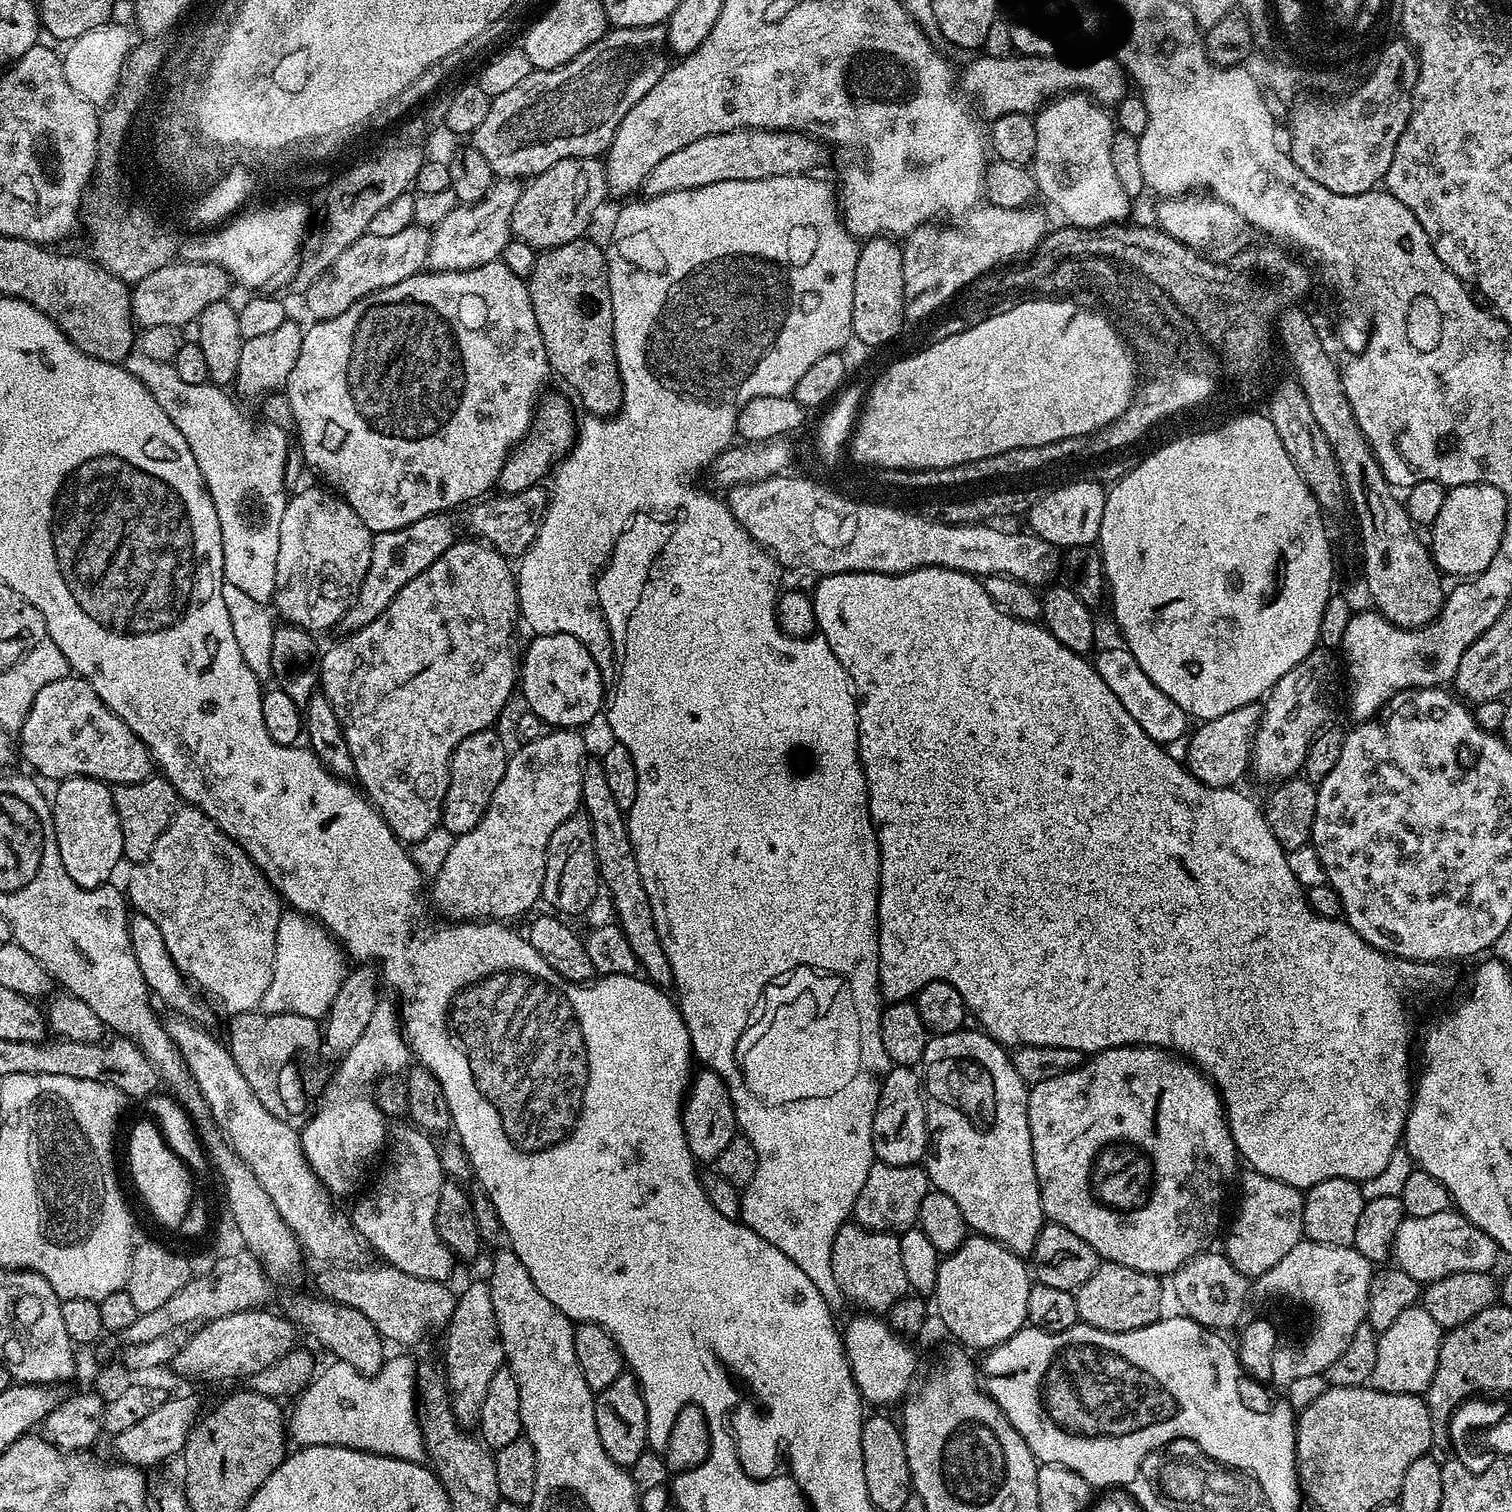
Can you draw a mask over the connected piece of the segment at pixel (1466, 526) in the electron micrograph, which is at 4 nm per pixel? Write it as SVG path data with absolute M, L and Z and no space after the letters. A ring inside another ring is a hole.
M1463 484L1446 491L1446 502L1430 525L1432 560L1445 577L1471 578L1490 566L1504 537L1506 498L1502 490L1489 484Z

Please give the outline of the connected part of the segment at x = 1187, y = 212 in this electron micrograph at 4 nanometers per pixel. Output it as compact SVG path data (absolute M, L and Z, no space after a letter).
M1206 192L1185 193L1182 196L1167 197L1156 210L1159 229L1187 247L1199 252L1207 260L1215 256L1225 256L1229 261L1236 254L1255 243L1257 232L1252 224L1233 207Z

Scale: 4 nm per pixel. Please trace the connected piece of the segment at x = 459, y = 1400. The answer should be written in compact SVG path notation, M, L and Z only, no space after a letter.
M480 1278L468 1284L456 1297L454 1314L446 1329L444 1340L444 1378L448 1382L448 1401L454 1418L465 1430L479 1425L482 1402L486 1402L486 1390L494 1374L505 1363L504 1347L494 1318L494 1302L490 1302L490 1286L487 1279Z

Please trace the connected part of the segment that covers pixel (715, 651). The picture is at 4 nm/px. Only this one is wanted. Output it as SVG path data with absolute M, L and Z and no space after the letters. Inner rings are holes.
M805 174L805 175L803 175L803 176L775 176L775 177L774 177L774 178L762 178L762 179L761 179L761 180L735 180L735 181L734 181L734 182L714 182L714 183L713 183L713 184L711 184L711 185L710 185L710 186L698 186L698 187L697 187L697 188L695 188L695 189L694 189L694 190L678 190L678 191L677 191L677 192L671 192L671 193L670 193L670 194L662 194L662 195L661 195L661 196L654 196L654 197L651 197L651 198L644 198L644 199L641 199L641 201L642 201L642 202L641 202L641 204L628 204L628 205L626 205L626 206L625 206L625 208L624 208L624 209L622 209L622 210L621 210L621 212L620 212L620 213L618 213L618 214L617 214L617 216L616 216L616 221L614 221L614 222L613 222L613 224L612 224L612 236L613 236L613 240L612 240L612 245L610 245L610 246L609 246L609 245L607 245L607 248L606 248L606 255L607 255L607 257L608 257L608 281L609 281L609 282L610 282L610 298L611 298L611 299L612 299L612 309L613 309L613 310L614 310L614 326L613 326L613 327L612 327L612 337L613 337L613 338L614 338L614 350L615 350L615 351L616 351L616 361L617 361L617 362L618 362L618 370L619 370L619 371L620 371L620 382L621 382L621 384L622 384L622 402L621 402L621 403L620 403L620 410L619 410L619 412L617 412L617 413L616 413L616 415L614 415L614 416L609 416L609 417L607 417L607 418L605 418L605 417L603 417L603 416L593 416L593 415L591 415L591 414L588 414L588 415L585 415L585 416L584 416L584 417L583 417L583 418L584 418L584 419L585 419L585 420L583 420L583 419L581 419L581 420L580 420L580 421L579 421L579 424L578 424L578 431L577 431L577 433L576 433L576 438L575 438L575 441L574 441L574 443L573 443L573 445L572 445L572 447L571 447L571 449L570 449L570 451L569 451L569 453L568 453L568 455L567 455L567 456L565 456L565 457L563 457L563 459L561 459L561 460L560 460L560 461L559 461L559 463L557 463L557 464L556 464L556 465L555 465L555 468L554 468L554 471L553 471L553 472L552 472L552 473L551 473L551 476L550 476L550 481L551 481L551 480L552 480L552 488L551 488L551 487L550 487L550 491L549 491L549 492L548 492L548 493L547 493L547 495L548 495L548 502L547 502L547 504L546 504L546 506L545 506L545 510L544 510L544 516L543 516L543 517L542 517L542 518L541 518L541 522L540 522L540 527L539 527L539 528L538 528L538 530L537 530L537 534L536 534L536 536L535 536L535 538L533 538L533 542L532 542L532 544L531 544L531 545L530 545L530 546L529 546L529 548L528 548L528 549L527 549L527 550L525 550L525 552L524 552L524 555L523 555L523 556L521 556L521 557L519 557L519 560L518 560L518 571L517 571L517 572L516 572L516 573L515 573L515 577L516 577L516 599L517 599L517 601L518 601L518 616L519 616L519 619L520 619L520 620L521 620L521 621L522 621L522 624L525 624L525 626L526 626L526 627L528 627L528 628L529 628L529 630L530 630L530 631L529 631L529 633L532 633L532 634L535 634L535 635L537 635L537 636L541 636L541 635L542 635L542 634L570 634L570 635L571 635L571 636L573 636L573 637L574 637L574 638L578 638L578 642L582 642L582 646L586 646L586 650L590 650L590 651L591 651L591 652L593 652L593 653L595 653L595 652L596 652L596 651L597 651L597 648L598 648L598 646L597 646L597 645L596 645L596 644L609 644L609 648L608 648L608 652L599 652L599 651L597 651L597 652L596 652L596 653L595 653L595 658L596 658L596 665L597 665L597 666L598 666L598 670L599 670L599 671L600 671L600 672L603 672L603 674L604 674L604 686L605 686L605 689L606 689L606 691L605 691L605 693L604 693L604 707L603 707L603 711L604 711L604 712L605 712L605 713L606 713L606 716L607 716L607 712L608 712L608 728L609 728L609 730L610 730L610 731L612 731L612 737L611 737L611 739L612 739L612 740L613 740L613 741L615 741L615 743L618 743L618 744L621 744L621 745L622 745L622 746L626 746L626 750L628 750L628 751L629 751L629 752L630 752L630 758L634 758L634 770L636 770L636 771L637 771L637 772L638 772L638 794L637 794L637 795L636 795L636 797L635 797L635 798L634 798L634 806L630 806L630 807L629 807L629 808L628 808L628 809L627 809L627 810L626 810L626 819L627 819L627 822L628 822L628 837L629 837L629 838L630 838L630 846L631 846L631 847L632 847L632 849L633 849L633 850L634 850L634 858L635 858L635 859L636 859L636 861L637 861L637 862L638 862L638 874L642 874L642 886L646 886L646 894L647 894L647 895L648 895L648 897L649 897L649 898L650 898L650 908L651 908L651 909L652 909L652 910L654 910L654 926L655 926L655 927L656 927L656 929L657 929L657 930L658 930L658 934L659 934L659 935L660 935L660 941L661 941L661 942L662 942L662 950L663 950L663 951L664 951L664 953L665 953L665 954L666 954L666 958L667 958L667 959L668 959L668 961L669 961L669 962L670 962L670 966L671 966L671 967L672 967L672 984L673 984L673 985L674 985L674 989L675 989L675 988L676 988L676 992L675 992L675 991L674 991L674 996L675 996L675 999L676 999L676 1000L677 1000L677 1001L678 1001L678 1007L679 1007L679 1009L680 1009L680 1013L682 1013L682 1014L683 1014L683 1015L684 1015L684 1021L685 1021L685 1022L686 1022L686 1026L687 1026L687 1027L688 1027L688 1033L689 1033L689 1034L690 1034L690 1042L691 1042L691 1043L692 1043L692 1054L693 1054L693 1057L695 1057L695 1059L696 1059L696 1060L697 1060L697 1061L699 1061L699 1063L700 1063L700 1060L701 1060L701 1062L702 1062L702 1063L704 1063L704 1064L701 1064L701 1065L703 1065L703 1067L704 1067L704 1068L705 1068L705 1069L707 1069L707 1071L710 1071L710 1072L716 1072L716 1073L718 1073L718 1074L719 1074L719 1076L721 1076L721 1078L723 1078L723 1079L724 1079L724 1080L725 1080L725 1078L726 1078L726 1077L727 1077L727 1076L728 1076L728 1074L722 1074L722 1073L724 1073L724 1072L730 1072L730 1070L732 1070L732 1064L730 1064L730 1062L732 1062L732 1063L736 1063L736 1070L737 1070L737 1071L738 1071L738 1072L739 1072L739 1073L741 1073L741 1074L742 1074L742 1075L743 1075L743 1076L742 1076L742 1081L741 1081L741 1084L743 1084L743 1086L744 1086L744 1088L745 1088L745 1091L746 1091L746 1092L748 1092L748 1097L750 1097L750 1099L751 1099L751 1101L752 1101L752 1102L753 1102L753 1104L754 1104L754 1106L756 1106L756 1107L757 1107L757 1110L758 1110L758 1112L759 1112L759 1115L756 1115L756 1116L754 1116L754 1117L751 1117L751 1120L750 1120L750 1118L749 1118L749 1117L748 1117L748 1115L746 1115L746 1108L748 1108L748 1104L738 1104L738 1111L736 1111L736 1122L737 1122L737 1125L740 1125L740 1126L744 1126L744 1123L746 1123L746 1124L748 1124L748 1123L749 1123L749 1124L750 1124L750 1126L749 1126L749 1128L748 1128L748 1129L746 1129L746 1132L747 1132L747 1137L748 1137L748 1141L750 1141L750 1143L752 1143L752 1144L754 1144L754 1145L758 1145L758 1151L759 1151L759 1154L760 1154L760 1157L759 1157L759 1158L758 1158L758 1171L757 1171L757 1172L755 1172L755 1174L754 1174L754 1178L753 1178L753 1179L752 1179L752 1181L751 1181L751 1182L749 1182L749 1183L748 1183L748 1185L746 1185L746 1187L745 1187L745 1188L744 1188L744 1189L743 1189L743 1190L742 1190L742 1191L741 1191L741 1193L740 1193L740 1219L739 1219L739 1221L740 1221L740 1223L742 1223L742 1224L744 1224L744 1225L745 1225L745 1226L746 1226L746 1227L748 1227L748 1228L749 1228L749 1229L750 1229L750 1230L754 1230L754 1231L755 1231L755 1232L757 1232L757 1233L758 1233L758 1234L759 1234L759 1236L761 1236L761 1237L762 1237L762 1238L766 1238L766 1242L770 1242L770 1246L778 1246L778 1250L782 1250L782 1254L786 1254L786 1258L790 1258L790 1262L794 1262L794 1266L798 1266L798 1270L802 1270L802 1274L806 1274L806 1278L810 1278L810 1282L814 1282L814 1286L818 1286L818 1294L822 1294L822 1298L826 1298L826 1302L827 1302L827 1303L828 1303L828 1304L829 1304L829 1305L830 1305L830 1307L832 1307L832 1311L833 1311L833 1313L836 1313L836 1314L840 1314L840 1311L842 1311L842 1310L843 1310L843 1308L844 1308L844 1307L846 1307L846 1301L845 1301L845 1299L844 1299L844 1291L842 1291L842 1289L841 1289L841 1288L840 1288L840 1287L839 1287L839 1286L838 1286L838 1281L836 1281L836 1280L835 1280L835 1279L834 1279L834 1266L833 1266L833 1265L832 1265L832 1247L833 1247L833 1246L834 1246L834 1238L835 1238L835 1237L836 1237L836 1235L837 1235L837 1234L838 1234L838 1230L839 1230L839 1229L840 1229L840 1227L842 1227L842 1225L843 1225L843 1224L846 1224L846 1223L849 1223L849 1220L850 1220L850 1217L851 1217L851 1215L852 1215L852 1207L853 1207L853 1206L854 1206L854 1202L855 1202L855 1201L856 1201L856 1199L857 1199L857 1198L858 1198L858 1193L859 1193L859 1192L861 1192L861 1191L862 1191L862 1186L863 1186L863 1185L864 1185L864 1184L865 1184L865 1182L866 1182L866 1174L870 1174L870 1166L871 1166L871 1165L872 1165L872 1163L873 1163L873 1162L874 1162L874 1161L875 1161L875 1160L876 1160L876 1155L875 1155L875 1154L874 1154L874 1146L873 1146L873 1145L872 1145L872 1127L873 1127L873 1126L874 1126L874 1114L875 1114L875 1113L876 1113L876 1107L877 1107L877 1106L878 1106L878 1098L879 1098L879 1097L880 1097L880 1091L881 1091L881 1090L882 1090L882 1082L883 1082L883 1081L884 1081L884 1080L885 1080L885 1078L887 1078L887 1076L888 1076L888 1074L889 1074L889 1072L891 1072L891 1071L892 1071L892 1069L893 1069L893 1067L894 1067L894 1065L893 1065L893 1063L892 1063L892 1059L890 1059L890 1057L889 1057L889 1056L888 1056L888 1055L887 1055L887 1054L886 1054L886 1046L882 1046L882 1038L881 1038L881 1037L880 1037L880 1012L879 1012L879 1010L880 1010L880 1009L881 1009L881 1006L882 1006L882 1004L881 1004L881 1000L882 1000L882 997L881 997L881 994L880 994L880 979L879 979L879 978L878 978L878 930L879 930L879 929L880 929L880 923L879 923L879 922L878 922L878 898L879 898L879 897L880 897L880 847L879 847L879 846L878 846L878 842L877 842L877 841L876 841L876 827L874 827L874 825L872 825L872 815L871 815L871 814L870 814L870 810L869 810L869 809L868 809L868 783L867 783L867 782L866 782L866 778L865 778L865 777L864 777L864 767L862 767L862 765L861 765L861 764L860 764L860 739L859 739L859 738L858 738L858 718L857 718L857 717L856 717L856 705L857 705L857 703L858 703L858 701L857 701L857 699L856 699L856 694L855 694L855 691L854 691L854 689L853 689L853 687L852 687L852 681L851 681L851 680L849 680L849 679L848 679L848 675L847 675L847 674L846 674L846 670L845 670L845 669L844 669L844 667L843 667L843 666L842 666L842 662L838 662L838 658L837 658L837 657L836 657L836 655L835 655L835 654L834 654L834 650L830 650L830 642L826 642L826 638L825 638L825 637L824 637L824 636L821 636L821 635L819 635L819 634L813 634L813 635L811 635L811 636L788 636L788 635L787 635L787 634L786 634L786 633L785 633L785 632L783 632L783 631L782 631L782 629L780 629L780 627L779 627L779 626L777 626L777 624L776 624L776 602L777 602L777 600L779 600L779 599L780 599L780 597L781 597L781 595L782 595L782 587L781 587L781 588L780 588L780 575L782 575L782 569L781 569L781 567L780 567L780 565L779 565L779 564L777 564L777 562L776 562L776 560L775 560L775 559L774 559L774 558L773 558L773 557L772 557L772 555L771 555L771 554L770 554L770 553L768 553L768 552L765 552L765 551L764 551L764 548L763 548L763 547L762 547L762 546L761 546L761 544L760 544L760 543L758 543L758 541L756 541L756 540L755 540L755 539L754 539L754 538L750 538L750 534L749 534L749 533L748 533L748 531L746 531L746 529L744 529L744 528L743 528L743 527L742 527L742 525L741 525L741 524L739 524L739 523L738 523L738 521L737 521L737 520L736 520L736 519L735 519L735 518L734 518L734 514L733 514L733 513L732 513L732 511L730 511L730 509L728 509L728 505L727 505L727 503L725 503L725 501L724 501L724 500L723 500L723 499L721 499L721 497L720 497L720 500L719 500L719 498L718 498L718 497L716 497L716 496L711 496L711 494L710 494L710 493L708 493L708 492L703 492L703 490L702 490L702 489L700 489L700 488L695 488L695 486L694 486L694 485L692 485L692 484L688 484L688 483L690 483L690 482L691 482L691 480L692 480L692 475L694 475L694 474L695 474L695 472L700 472L700 471L702 471L702 473L703 473L703 472L704 472L704 471L705 471L705 469L707 469L707 468L708 468L708 467L709 467L709 465L711 465L711 464L712 464L712 462L713 462L713 460L714 460L714 459L715 459L715 457L716 457L716 456L718 456L718 455L720 455L720 454L722 454L722 452L723 452L723 451L725 451L725 450L726 450L726 449L728 449L728 447L729 447L729 446L730 446L730 445L731 445L731 444L732 444L732 443L733 443L733 440L734 440L734 439L732 439L732 436L733 436L733 438L734 438L734 437L735 437L735 436L736 436L736 435L737 435L737 425L736 425L736 424L735 424L735 423L732 423L732 422L730 422L730 424L724 424L724 412L731 412L731 414L736 414L736 413L738 413L738 412L739 412L739 411L740 411L740 409L741 409L741 408L742 408L742 407L744 407L744 406L745 406L745 405L746 405L746 404L747 404L747 403L748 403L748 402L750 402L750 401L751 401L751 400L752 400L752 399L754 399L754 398L755 398L755 397L756 397L756 396L783 396L783 397L791 397L791 396L792 396L792 395L793 395L793 392L794 392L794 390L795 390L795 384L796 384L796 383L797 383L797 382L798 382L798 381L799 381L799 380L800 380L800 379L801 379L801 378L802 378L802 374L804 374L804 373L806 373L806 370L809 370L809 369L810 369L810 366L812 366L812 365L813 365L813 364L814 364L814 362L817 362L817 360L819 360L819 359L820 359L820 358L825 358L825 357L826 357L826 355L830 355L830 354L832 354L832 353L839 353L839 352L840 352L840 351L841 351L841 350L844 350L844 347L846 347L846 346L847 346L847 344L848 344L848 340L849 340L849 341L851 341L851 340L852 340L852 339L853 339L853 334L852 334L852 311L853 311L853 310L854 310L854 270L855 270L855 269L856 269L856 267L857 267L857 266L858 266L858 254L859 254L859 253L860 253L860 244L859 244L859 243L858 243L858 241L857 241L857 239L856 239L856 237L854 237L854 236L851 236L851 235L850 235L850 234L849 234L849 232L848 232L848 231L846 231L846 230L845 230L845 229L844 229L844 221L843 221L843 219L842 219L842 212L841 212L841 209L840 209L840 208L839 208L839 207L838 207L838 196L837 196L837 193L836 193L836 192L835 192L835 191L834 191L834 188L833 188L833 185L832 185L832 188L831 188L831 186L830 186L830 185L828 185L828 184L827 184L827 182L826 182L826 181L824 181L824 180L815 180L815 179L816 179L816 178L817 178L817 177L816 177L816 176L815 176L815 175L812 175L812 174ZM870 1002L871 1002L871 1004L870 1004L870 1006L871 1006L871 1008L872 1008L872 1009L874 1009L874 1012L872 1012L872 1013L870 1013L870 1014L869 1014L869 1016L865 1016L865 1014L864 1014L864 1004L868 1004L868 1003L870 1003Z

